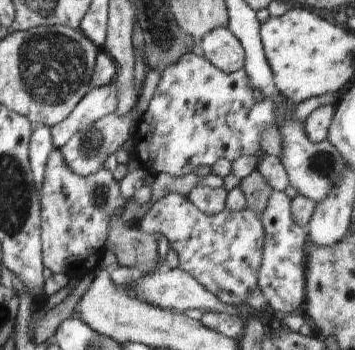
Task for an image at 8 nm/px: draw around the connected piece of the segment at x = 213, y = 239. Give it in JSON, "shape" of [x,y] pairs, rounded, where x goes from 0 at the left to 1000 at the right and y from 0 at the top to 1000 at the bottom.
{"shape":[[[485,551],[428,580],[423,597],[400,620],[397,651],[408,677],[434,669],[462,671],[479,709],[504,731],[501,766],[544,789],[586,834],[594,834],[639,871],[673,874],[696,863],[704,829],[724,814],[724,789],[735,751],[735,720],[746,686],[746,663],[732,614],[699,594],[679,603],[631,597],[606,614],[563,606],[527,563]]]}

